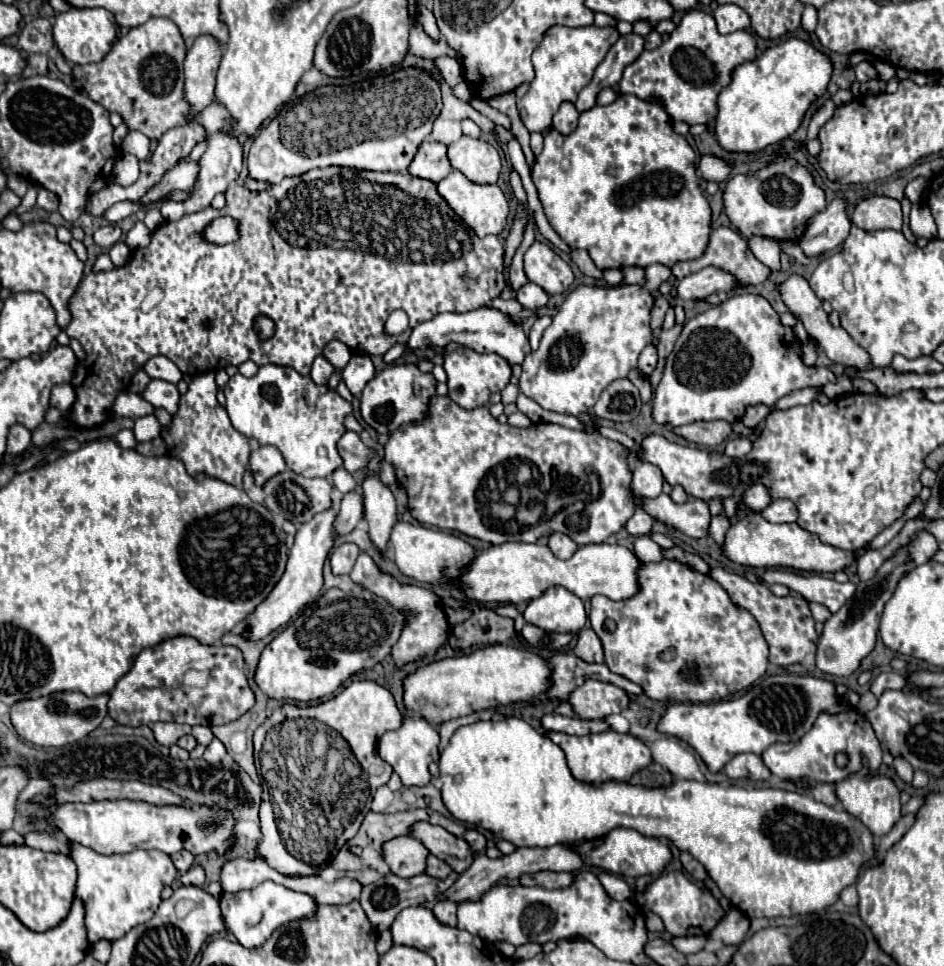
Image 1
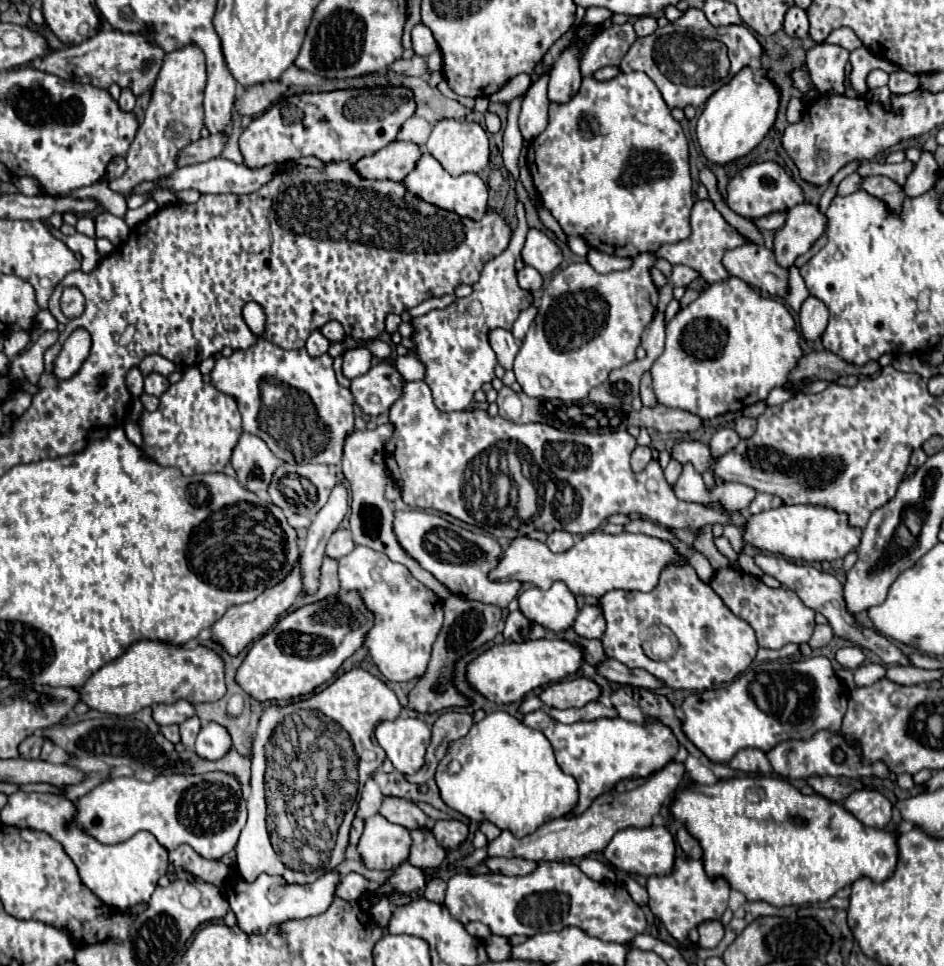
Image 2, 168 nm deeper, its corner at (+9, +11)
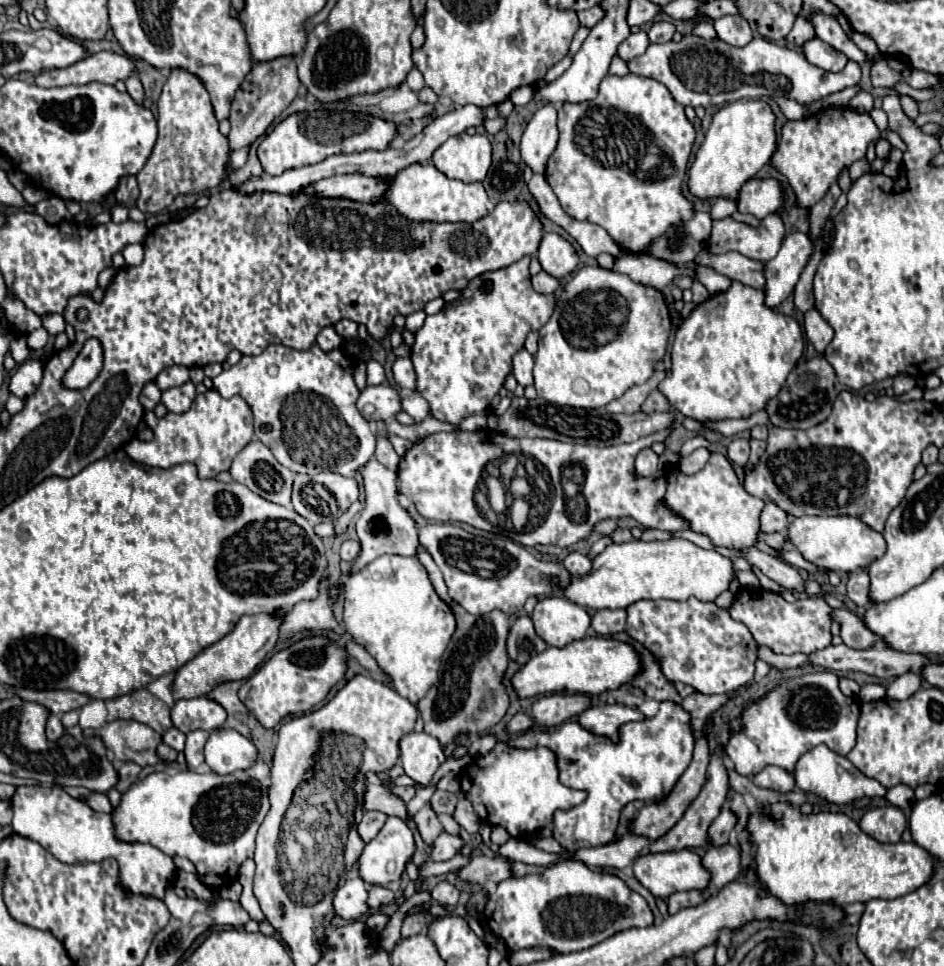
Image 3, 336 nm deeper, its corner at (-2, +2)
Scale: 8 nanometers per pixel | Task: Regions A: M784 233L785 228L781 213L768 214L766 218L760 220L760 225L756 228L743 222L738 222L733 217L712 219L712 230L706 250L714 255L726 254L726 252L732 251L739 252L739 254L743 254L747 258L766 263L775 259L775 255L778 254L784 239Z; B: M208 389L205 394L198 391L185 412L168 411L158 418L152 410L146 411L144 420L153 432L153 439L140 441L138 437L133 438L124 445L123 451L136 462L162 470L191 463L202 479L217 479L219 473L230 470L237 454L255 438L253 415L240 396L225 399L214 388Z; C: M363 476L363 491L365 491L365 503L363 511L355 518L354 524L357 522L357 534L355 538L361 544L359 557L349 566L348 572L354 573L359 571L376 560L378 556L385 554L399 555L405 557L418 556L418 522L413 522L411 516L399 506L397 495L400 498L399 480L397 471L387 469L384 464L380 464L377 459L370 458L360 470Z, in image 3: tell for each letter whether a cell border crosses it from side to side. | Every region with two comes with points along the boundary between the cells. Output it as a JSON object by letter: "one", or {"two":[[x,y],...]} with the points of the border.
{"A":"one","B":"one","C":"one"}

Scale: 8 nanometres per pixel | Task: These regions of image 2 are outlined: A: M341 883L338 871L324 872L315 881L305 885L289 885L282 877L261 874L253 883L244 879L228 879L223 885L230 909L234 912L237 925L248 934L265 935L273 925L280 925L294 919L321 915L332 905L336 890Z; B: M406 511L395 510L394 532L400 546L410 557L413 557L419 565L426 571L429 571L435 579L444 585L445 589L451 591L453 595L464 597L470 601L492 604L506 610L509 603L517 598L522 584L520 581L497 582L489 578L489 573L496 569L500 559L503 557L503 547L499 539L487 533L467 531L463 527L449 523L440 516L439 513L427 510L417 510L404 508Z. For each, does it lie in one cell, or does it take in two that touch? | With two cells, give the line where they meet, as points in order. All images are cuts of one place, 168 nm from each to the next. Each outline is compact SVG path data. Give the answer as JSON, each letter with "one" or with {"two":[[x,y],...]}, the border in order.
{"A":"one","B":"one"}

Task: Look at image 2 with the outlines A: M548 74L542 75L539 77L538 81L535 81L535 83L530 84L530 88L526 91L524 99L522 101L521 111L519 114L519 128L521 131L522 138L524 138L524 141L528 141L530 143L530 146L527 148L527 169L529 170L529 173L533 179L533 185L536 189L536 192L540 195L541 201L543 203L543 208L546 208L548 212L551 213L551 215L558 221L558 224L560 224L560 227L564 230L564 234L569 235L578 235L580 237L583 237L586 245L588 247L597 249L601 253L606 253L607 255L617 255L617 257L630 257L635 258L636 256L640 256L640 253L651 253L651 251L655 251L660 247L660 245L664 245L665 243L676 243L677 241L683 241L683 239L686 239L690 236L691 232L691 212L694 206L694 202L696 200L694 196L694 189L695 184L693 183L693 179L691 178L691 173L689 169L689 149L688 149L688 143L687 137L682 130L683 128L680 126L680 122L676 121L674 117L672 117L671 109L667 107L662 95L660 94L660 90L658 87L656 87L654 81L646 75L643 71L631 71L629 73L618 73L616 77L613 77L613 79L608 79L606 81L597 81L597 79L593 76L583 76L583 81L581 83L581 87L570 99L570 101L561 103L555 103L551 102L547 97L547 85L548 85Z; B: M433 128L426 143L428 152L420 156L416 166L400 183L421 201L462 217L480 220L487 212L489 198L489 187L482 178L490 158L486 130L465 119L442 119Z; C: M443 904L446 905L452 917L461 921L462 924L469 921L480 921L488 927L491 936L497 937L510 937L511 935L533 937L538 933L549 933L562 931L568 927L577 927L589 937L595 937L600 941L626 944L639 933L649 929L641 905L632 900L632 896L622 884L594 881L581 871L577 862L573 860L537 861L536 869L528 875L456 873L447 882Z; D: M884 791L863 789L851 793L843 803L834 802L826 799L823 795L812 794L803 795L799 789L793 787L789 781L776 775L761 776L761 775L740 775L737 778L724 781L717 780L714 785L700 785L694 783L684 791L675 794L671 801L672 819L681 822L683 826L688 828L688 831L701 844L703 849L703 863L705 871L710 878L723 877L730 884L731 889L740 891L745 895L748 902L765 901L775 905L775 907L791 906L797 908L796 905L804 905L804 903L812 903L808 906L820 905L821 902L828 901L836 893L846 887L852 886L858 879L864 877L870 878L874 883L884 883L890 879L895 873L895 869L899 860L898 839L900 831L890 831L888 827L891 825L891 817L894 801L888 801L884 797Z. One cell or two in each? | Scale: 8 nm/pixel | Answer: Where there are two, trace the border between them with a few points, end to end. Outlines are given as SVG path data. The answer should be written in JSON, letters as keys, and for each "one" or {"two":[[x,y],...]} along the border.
{"A":{"two":[[550,101],[547,124],[529,142]]},"B":{"two":[[428,151],[453,176],[466,172],[481,175]]},"C":"one","D":{"two":[[842,803],[848,811],[867,826],[887,828]]}}

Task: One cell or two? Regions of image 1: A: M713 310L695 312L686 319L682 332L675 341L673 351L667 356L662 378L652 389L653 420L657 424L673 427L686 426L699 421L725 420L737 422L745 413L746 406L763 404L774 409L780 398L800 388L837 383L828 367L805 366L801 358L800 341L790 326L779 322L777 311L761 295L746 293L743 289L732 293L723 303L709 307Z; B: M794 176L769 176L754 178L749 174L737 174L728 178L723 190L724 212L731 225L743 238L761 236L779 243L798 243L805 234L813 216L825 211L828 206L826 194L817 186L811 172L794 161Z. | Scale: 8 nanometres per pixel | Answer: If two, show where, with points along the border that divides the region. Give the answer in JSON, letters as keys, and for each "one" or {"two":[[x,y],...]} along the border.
{"A":"one","B":"one"}

